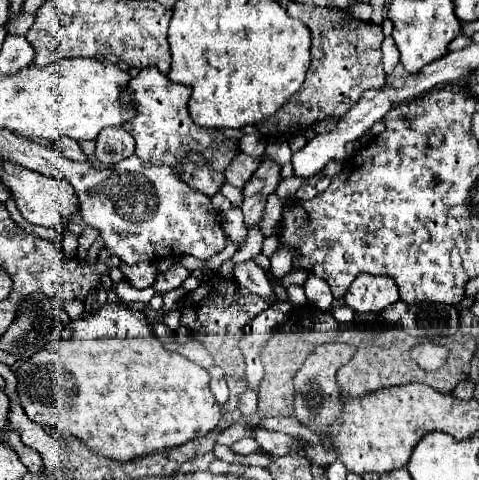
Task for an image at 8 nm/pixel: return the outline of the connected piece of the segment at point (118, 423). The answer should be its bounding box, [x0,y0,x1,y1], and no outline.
[16,304,222,462]

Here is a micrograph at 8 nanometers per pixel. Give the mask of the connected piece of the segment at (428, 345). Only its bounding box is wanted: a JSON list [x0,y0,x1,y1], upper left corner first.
[410,342,448,372]

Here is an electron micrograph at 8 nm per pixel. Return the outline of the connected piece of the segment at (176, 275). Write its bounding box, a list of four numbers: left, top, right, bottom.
[154,266,190,294]

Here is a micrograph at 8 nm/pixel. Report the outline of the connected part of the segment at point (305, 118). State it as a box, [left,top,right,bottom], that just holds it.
[256,2,386,136]

